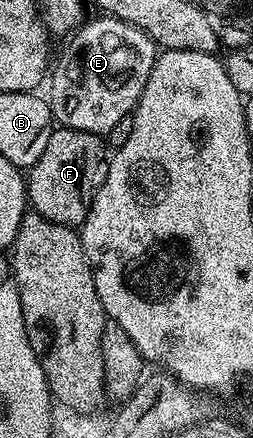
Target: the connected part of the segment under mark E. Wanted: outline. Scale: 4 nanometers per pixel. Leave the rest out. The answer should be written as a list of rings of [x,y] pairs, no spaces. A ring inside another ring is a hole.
[[[96,16],[100,17],[94,18],[93,21],[85,20],[80,28],[63,42],[65,45],[61,47],[60,54],[57,57],[55,54],[54,64],[50,69],[50,81],[52,77],[50,104],[53,118],[63,128],[108,135],[111,129],[119,127],[120,120],[124,116],[125,120],[135,110],[142,91],[150,79],[150,71],[158,56],[158,47],[152,42],[150,35],[146,35],[146,31],[117,17]]]

